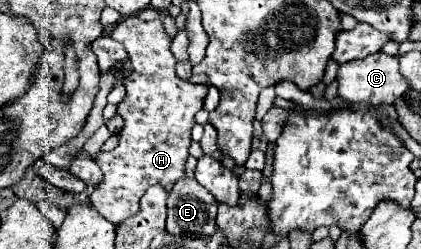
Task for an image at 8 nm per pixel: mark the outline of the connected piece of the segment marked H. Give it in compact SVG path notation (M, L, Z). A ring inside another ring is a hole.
M127 16L111 32L111 38L121 42L131 54L133 72L125 80L127 96L117 106L125 120L119 132L119 146L111 152L101 152L97 162L103 170L103 180L91 192L91 204L109 222L123 222L139 210L139 198L151 184L161 182L167 190L185 176L189 156L193 116L203 108L207 96L205 84L193 84L175 74L175 56L171 54L171 38L161 20L145 22L137 16Z

